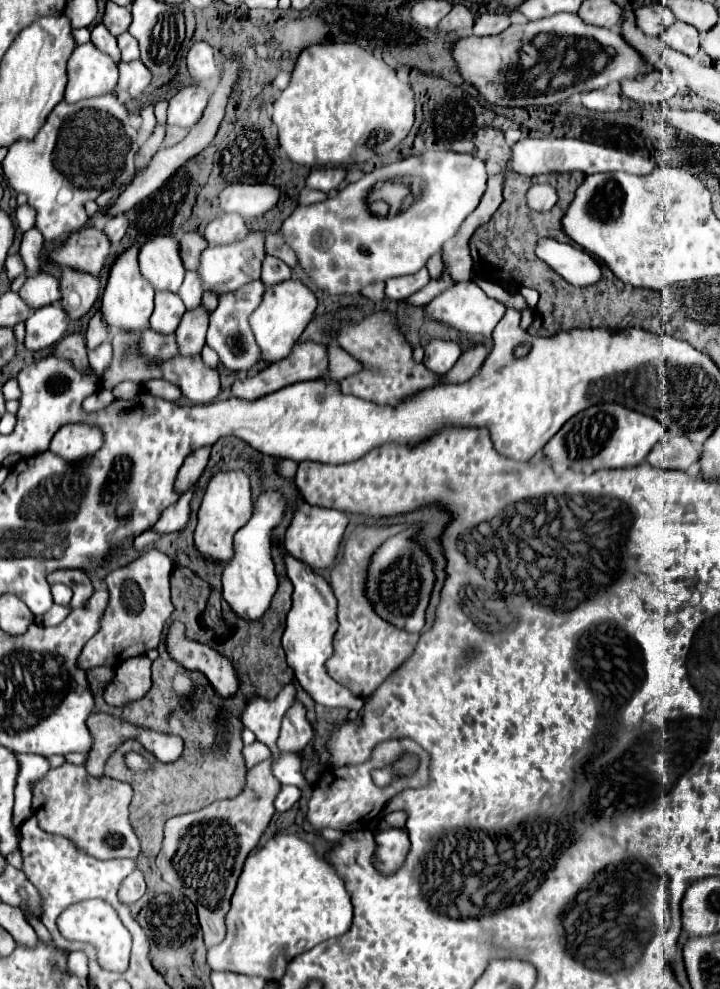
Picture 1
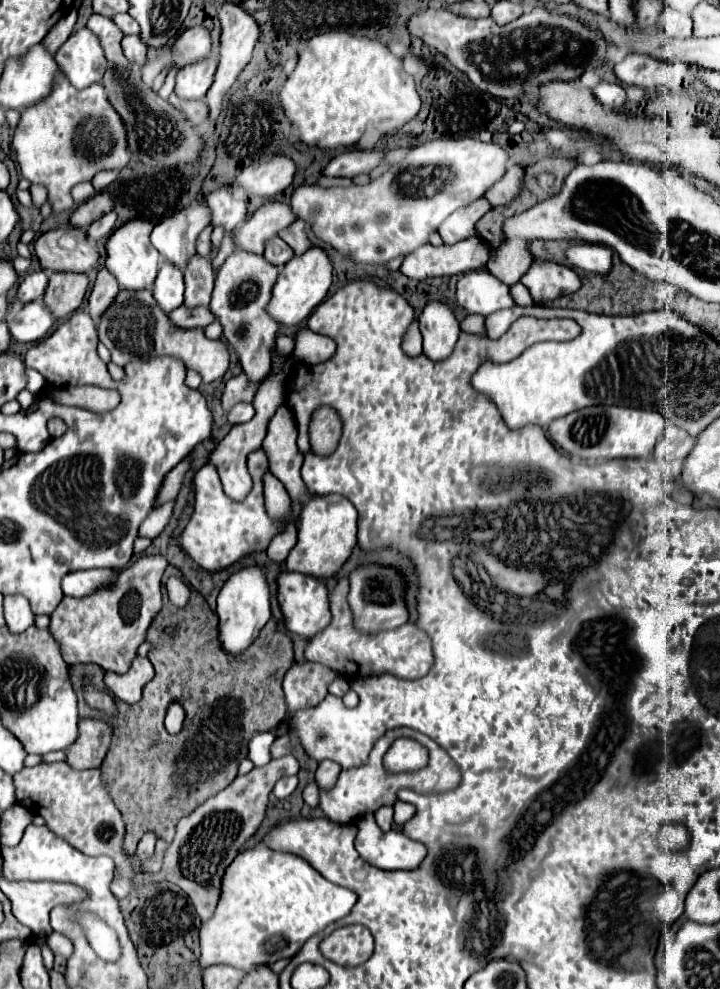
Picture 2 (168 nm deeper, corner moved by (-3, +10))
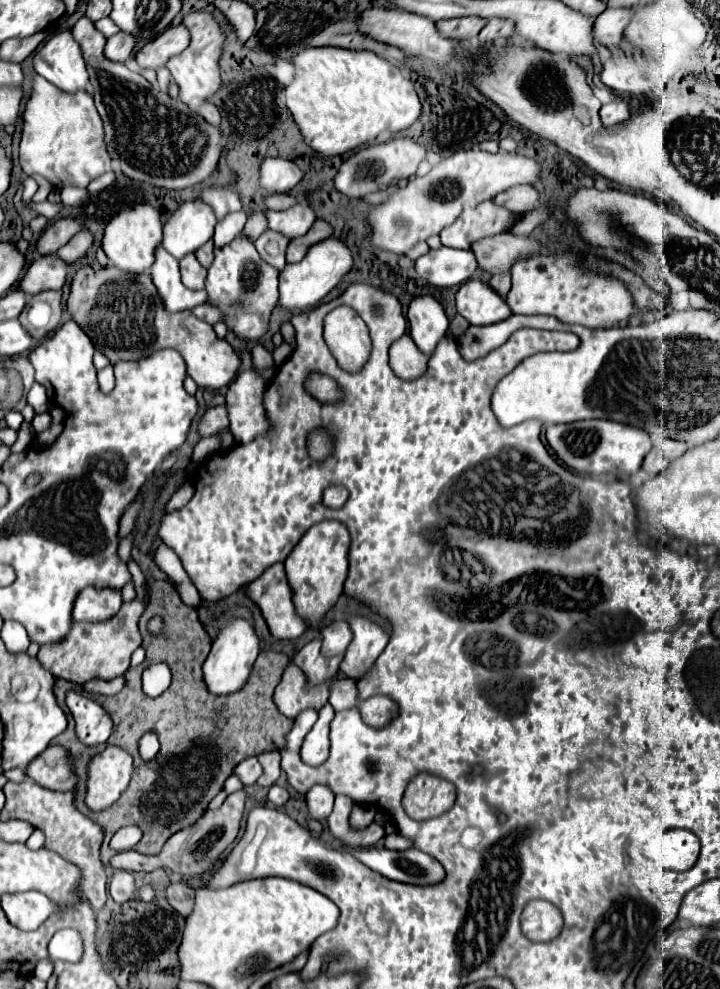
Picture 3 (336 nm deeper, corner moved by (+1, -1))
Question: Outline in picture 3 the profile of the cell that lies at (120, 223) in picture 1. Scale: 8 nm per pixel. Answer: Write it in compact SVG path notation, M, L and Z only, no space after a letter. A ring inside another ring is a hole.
M80 231L64 247L60 247L56 251L56 255L66 263L76 263L76 261L80 261L84 257L84 253L92 245L92 241L94 241L94 235L90 231Z

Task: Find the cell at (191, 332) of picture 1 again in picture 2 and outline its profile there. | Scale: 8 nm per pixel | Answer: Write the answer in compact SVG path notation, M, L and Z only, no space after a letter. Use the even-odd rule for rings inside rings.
M192 256L184 270L184 280L186 280L186 308L198 308L198 306L208 306L212 300L212 290L214 290L214 270L210 266L208 258L202 256Z

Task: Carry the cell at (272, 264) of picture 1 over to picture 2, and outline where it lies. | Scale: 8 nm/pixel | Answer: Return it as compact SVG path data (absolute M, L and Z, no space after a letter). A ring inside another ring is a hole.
M274 236L272 240L268 240L266 250L264 250L264 258L266 258L270 264L282 268L292 256L294 256L294 252L288 248L288 244L286 244L284 240L280 240L278 236Z

